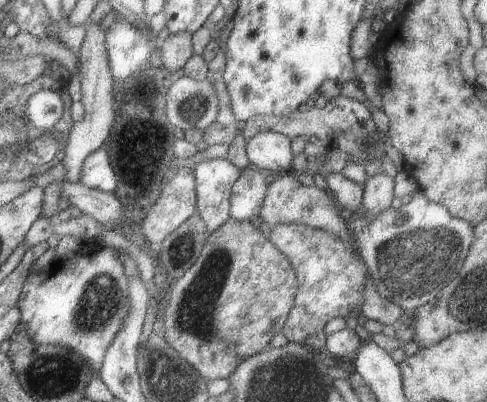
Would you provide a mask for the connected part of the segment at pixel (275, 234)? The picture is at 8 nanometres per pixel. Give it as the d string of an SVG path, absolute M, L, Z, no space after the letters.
M294 223L271 227L268 240L289 260L297 284L291 311L281 330L288 342L304 345L305 338L323 331L331 318L360 315L361 288L368 269L345 242L325 230Z

